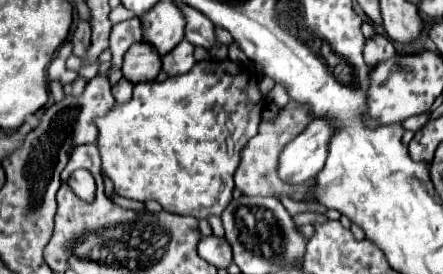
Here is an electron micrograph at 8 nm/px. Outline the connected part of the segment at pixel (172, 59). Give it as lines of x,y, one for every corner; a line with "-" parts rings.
184,39
182,43
178,43
176,49
162,57
162,71
168,73
168,77
178,77
188,73
194,67
194,63
194,45

